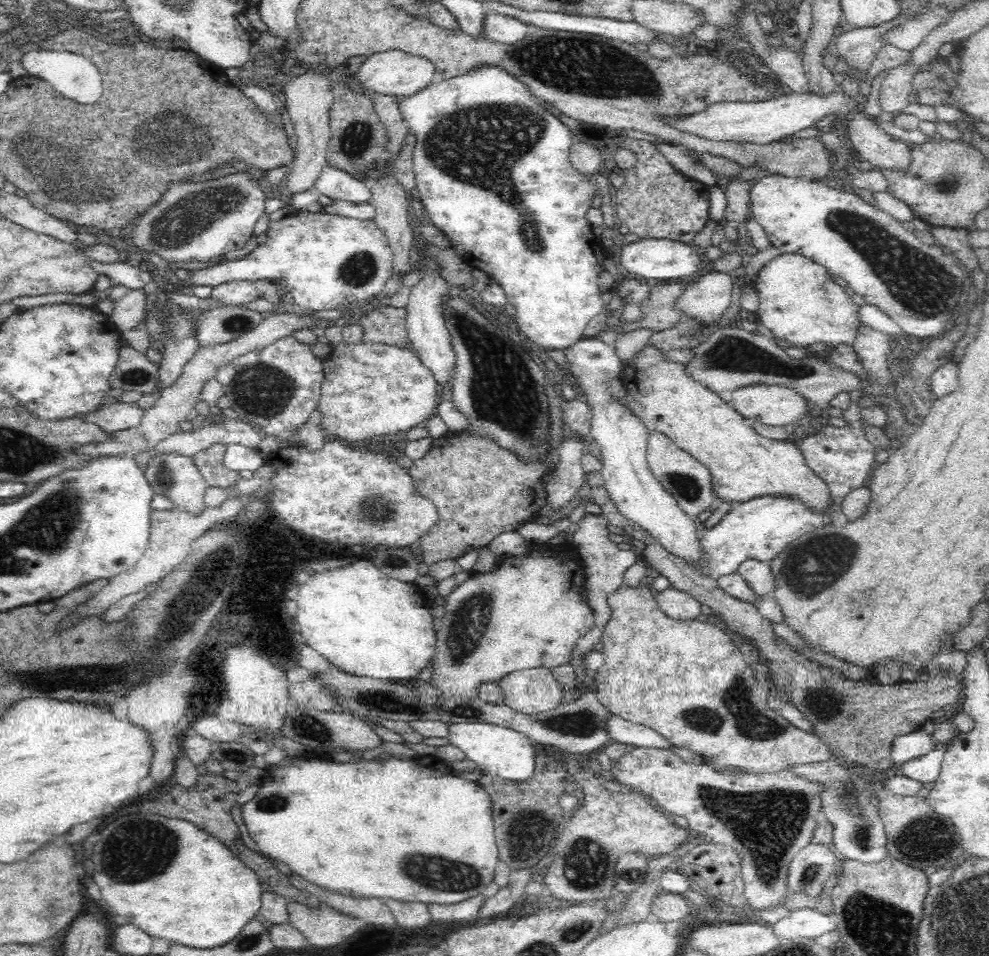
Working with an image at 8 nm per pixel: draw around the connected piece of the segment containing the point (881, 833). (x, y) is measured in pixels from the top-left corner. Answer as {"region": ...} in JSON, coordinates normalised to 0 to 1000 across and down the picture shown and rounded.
{"region":[[[839,792],[829,799],[801,800],[803,808],[811,808],[811,812],[823,812],[823,816],[831,816],[835,820],[835,828],[831,828],[831,845],[829,851],[842,863],[841,886],[849,900],[868,900],[868,902],[890,902],[899,894],[897,888],[894,861],[886,848],[886,839],[881,835],[879,813],[875,809],[867,810],[867,805],[853,808],[851,801],[845,801],[845,795]]]}

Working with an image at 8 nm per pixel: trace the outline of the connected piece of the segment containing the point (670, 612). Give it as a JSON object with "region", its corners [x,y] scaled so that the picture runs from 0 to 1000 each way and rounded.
{"region":[[[679,613],[665,618],[662,627],[668,639],[681,649],[703,647],[708,642],[709,630],[698,623],[698,620]]]}

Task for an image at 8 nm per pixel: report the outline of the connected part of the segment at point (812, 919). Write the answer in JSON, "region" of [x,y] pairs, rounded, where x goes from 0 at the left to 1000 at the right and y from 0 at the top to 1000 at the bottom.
{"region":[[[820,950],[801,952],[796,958],[782,968],[782,974],[799,983],[799,981],[825,981],[841,973],[841,960],[833,958]]]}

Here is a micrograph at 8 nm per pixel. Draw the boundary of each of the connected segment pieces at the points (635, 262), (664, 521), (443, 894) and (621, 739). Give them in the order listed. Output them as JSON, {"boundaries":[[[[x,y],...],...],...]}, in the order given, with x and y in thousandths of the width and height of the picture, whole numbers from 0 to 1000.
{"boundaries":[[[[675,249],[647,250],[629,258],[626,274],[635,283],[647,291],[661,293],[688,293],[706,283],[706,280],[716,277],[712,266],[701,255],[692,255]]],[[[598,353],[586,355],[582,360],[576,361],[569,366],[576,389],[589,407],[593,419],[598,427],[600,435],[598,453],[595,457],[600,458],[607,467],[606,480],[609,485],[606,493],[611,503],[611,508],[618,524],[624,533],[635,545],[639,544],[654,555],[675,577],[679,577],[696,591],[704,593],[703,587],[707,586],[706,559],[700,541],[694,539],[679,517],[663,502],[653,481],[653,454],[656,450],[645,436],[633,430],[625,416],[620,414],[613,405],[613,400],[626,396],[625,389],[630,379],[623,371],[620,361],[609,358],[609,355]]],[[[435,790],[424,791],[414,796],[393,793],[384,797],[368,795],[362,799],[356,799],[353,795],[346,797],[352,799],[342,799],[340,795],[336,797],[336,795],[311,795],[301,792],[295,795],[294,800],[271,805],[263,826],[245,845],[246,859],[260,883],[260,888],[275,899],[287,902],[295,913],[305,916],[310,923],[356,939],[388,939],[388,941],[396,939],[406,944],[431,944],[432,947],[456,947],[492,932],[506,901],[504,895],[506,892],[502,889],[504,881],[499,881],[497,837],[491,826],[487,826],[479,817],[470,816],[459,808],[451,808],[451,803],[455,803],[451,801],[453,798],[442,796]]],[[[619,749],[615,756],[615,766],[617,772],[622,777],[634,778],[645,782],[662,782],[669,785],[678,785],[679,778],[663,766],[660,762],[649,759],[648,757],[637,756],[627,750]]]]}

